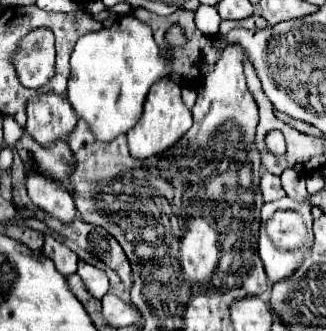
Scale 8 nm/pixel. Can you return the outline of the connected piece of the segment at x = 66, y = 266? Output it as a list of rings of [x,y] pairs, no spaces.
[[[45,237],[45,243],[43,243],[43,249],[41,249],[57,267],[57,271],[61,275],[71,275],[77,271],[77,255],[63,243],[55,241],[53,237]]]

